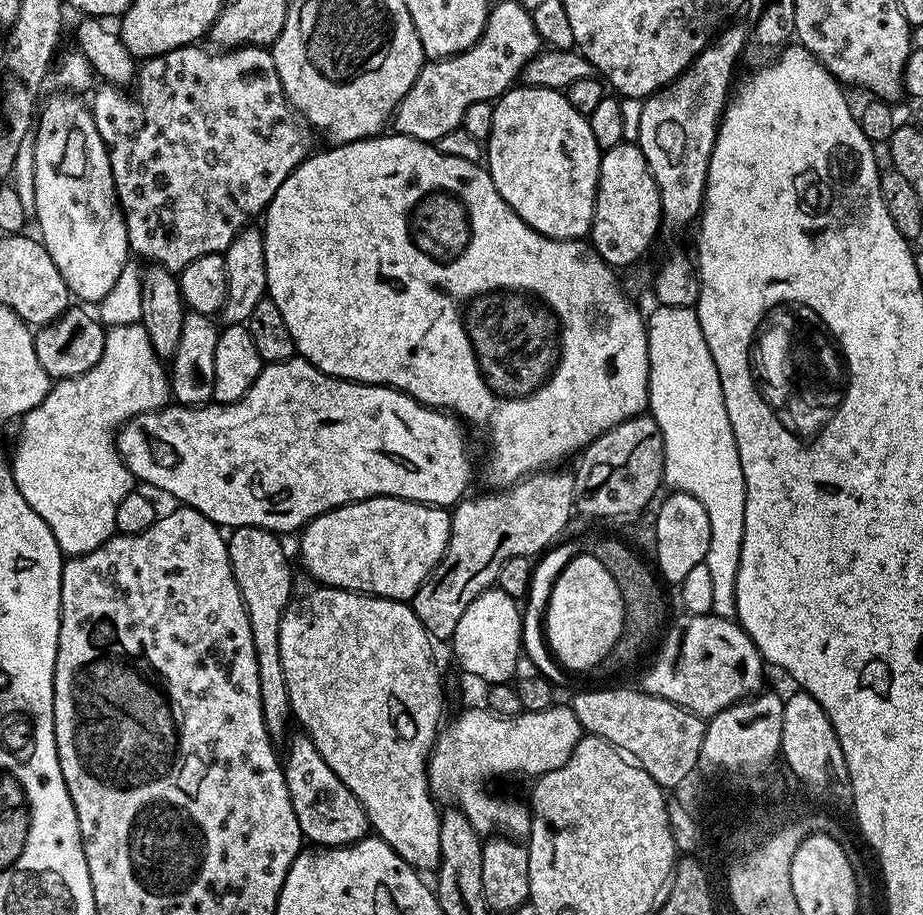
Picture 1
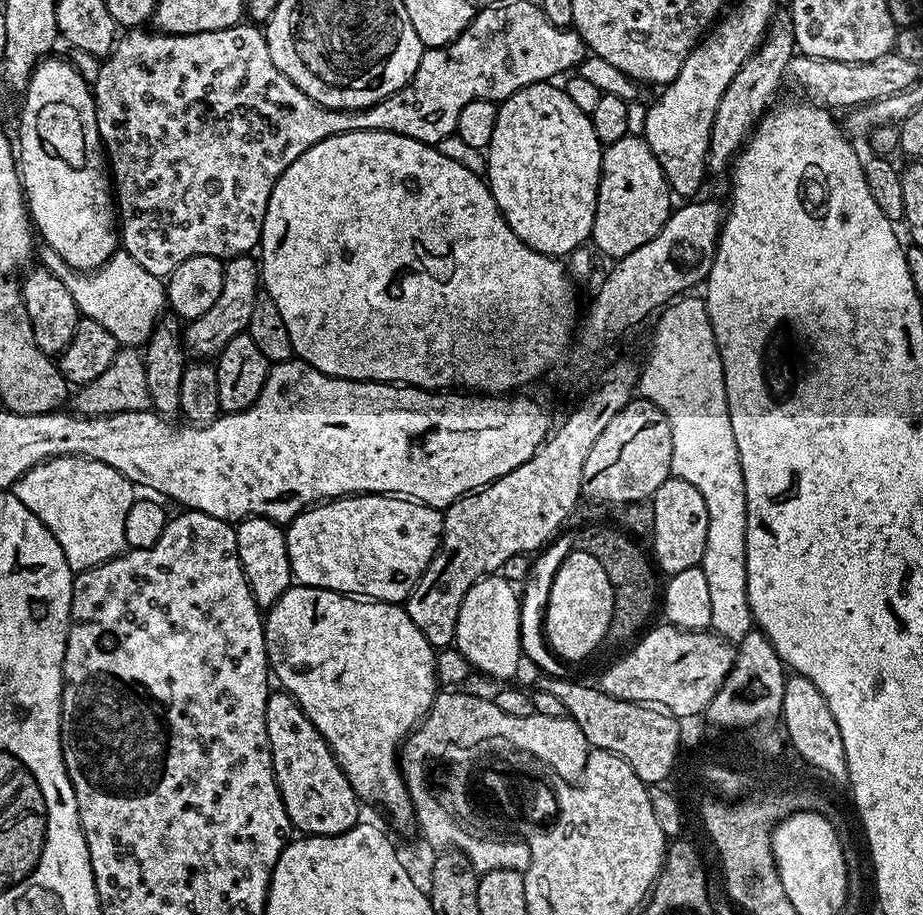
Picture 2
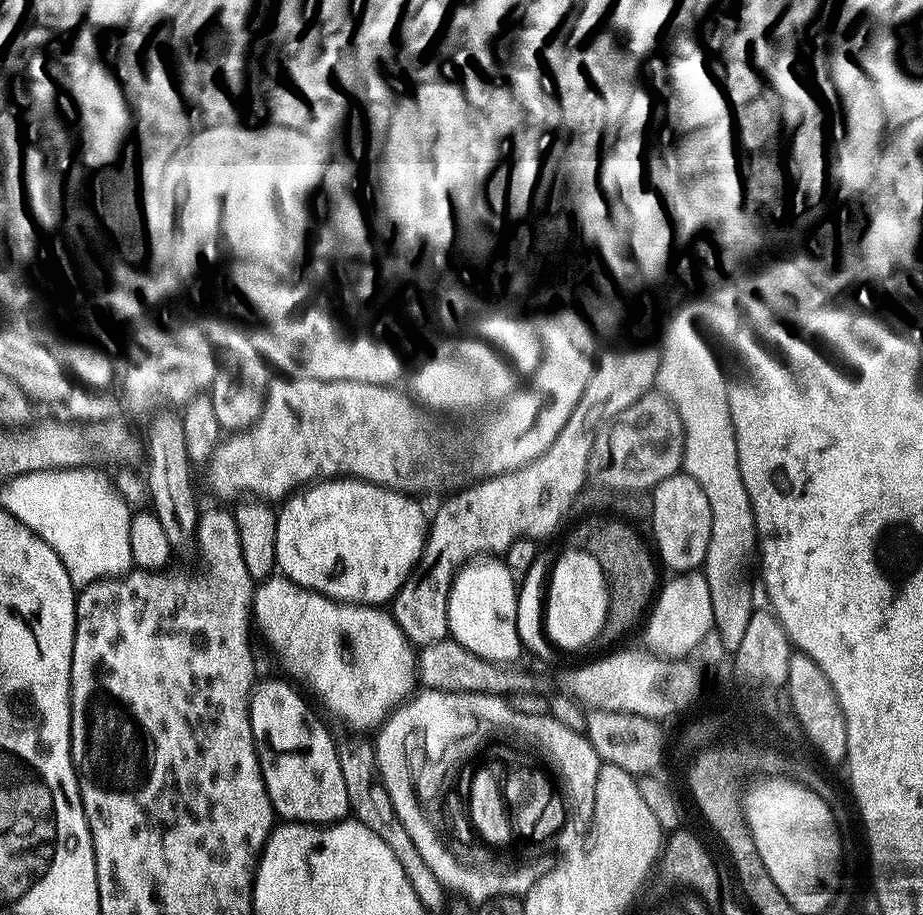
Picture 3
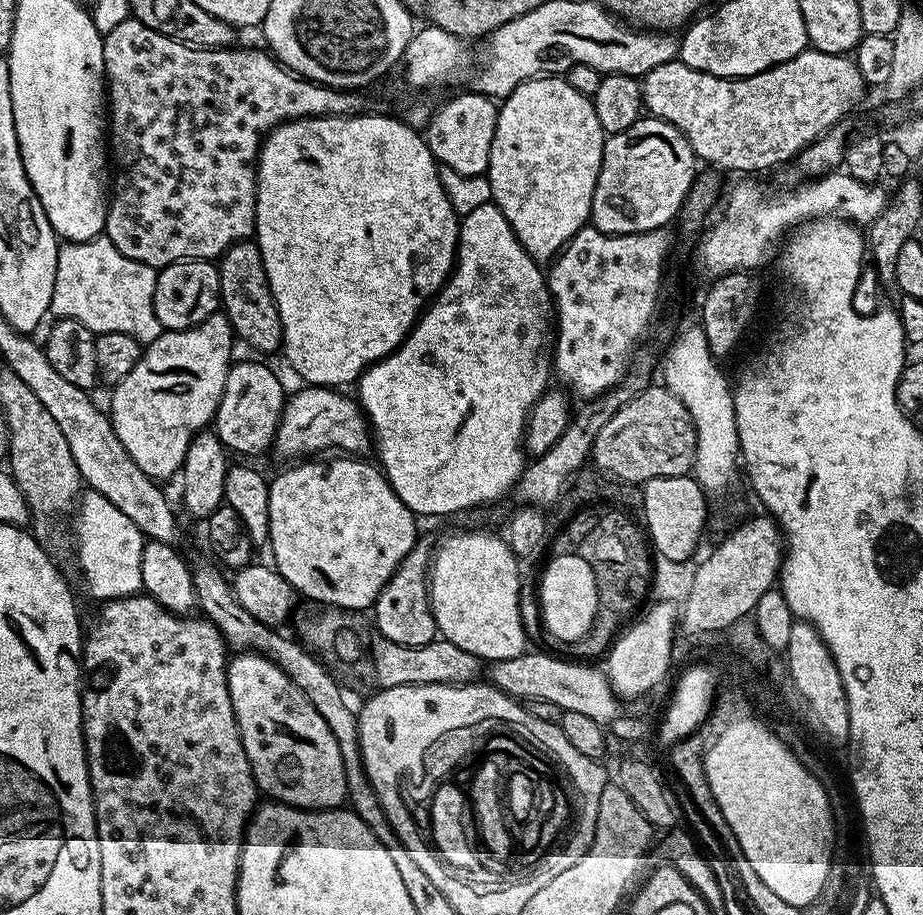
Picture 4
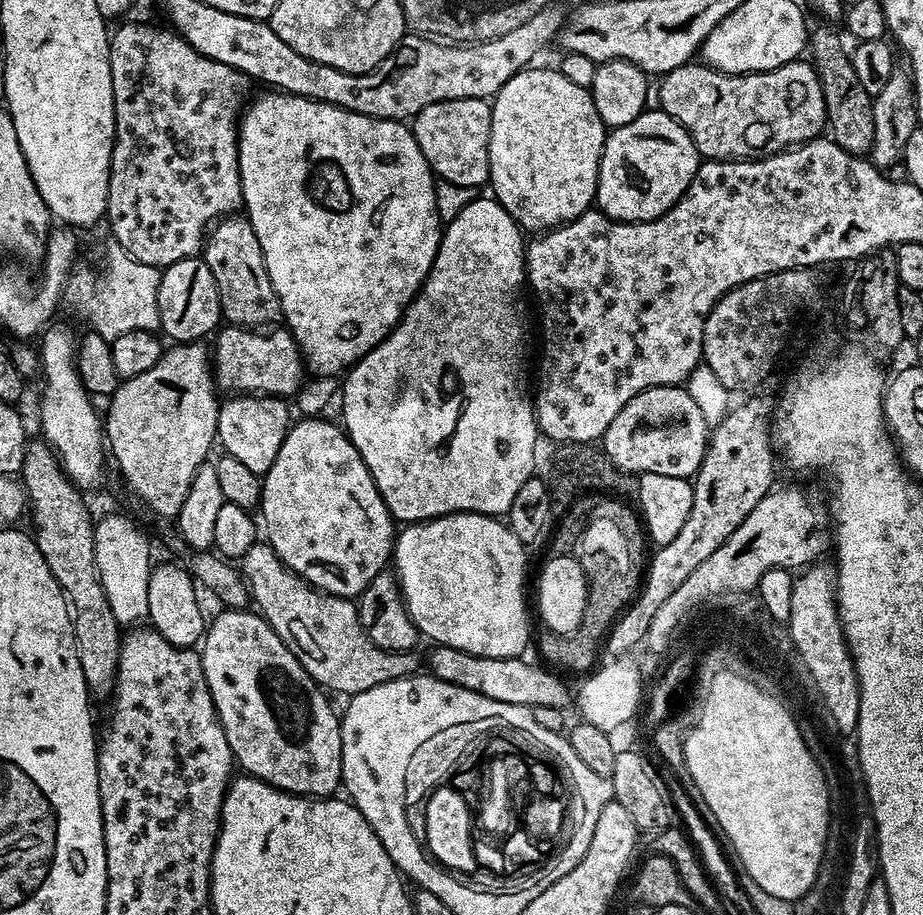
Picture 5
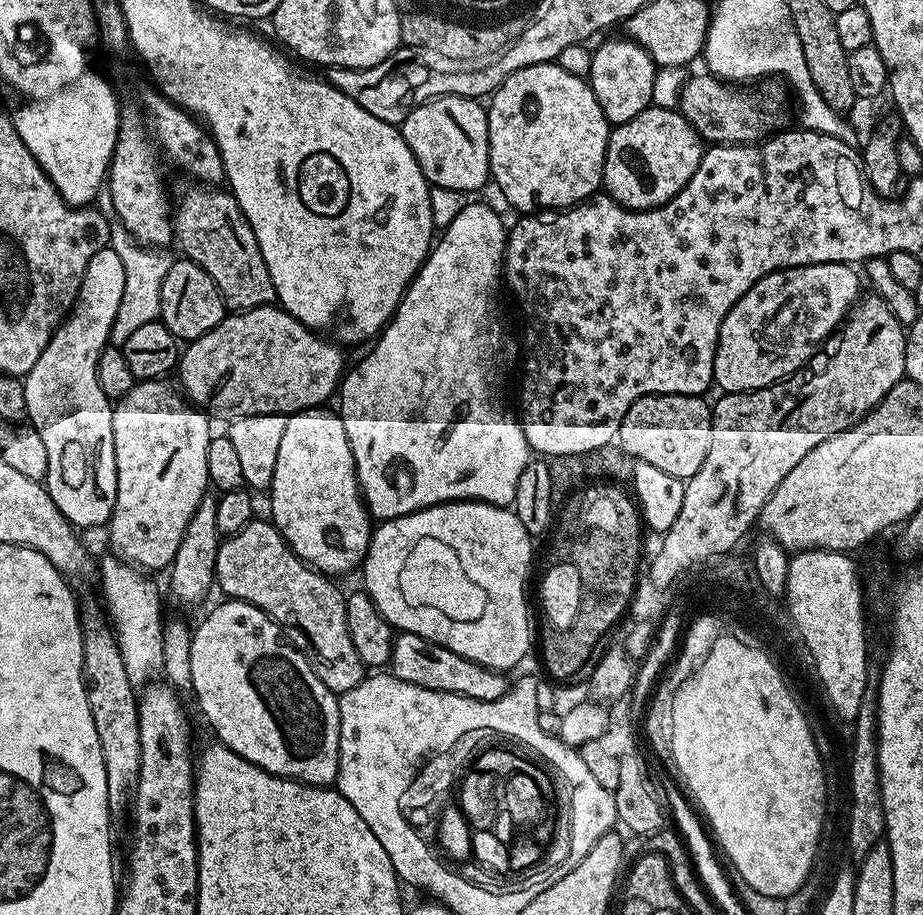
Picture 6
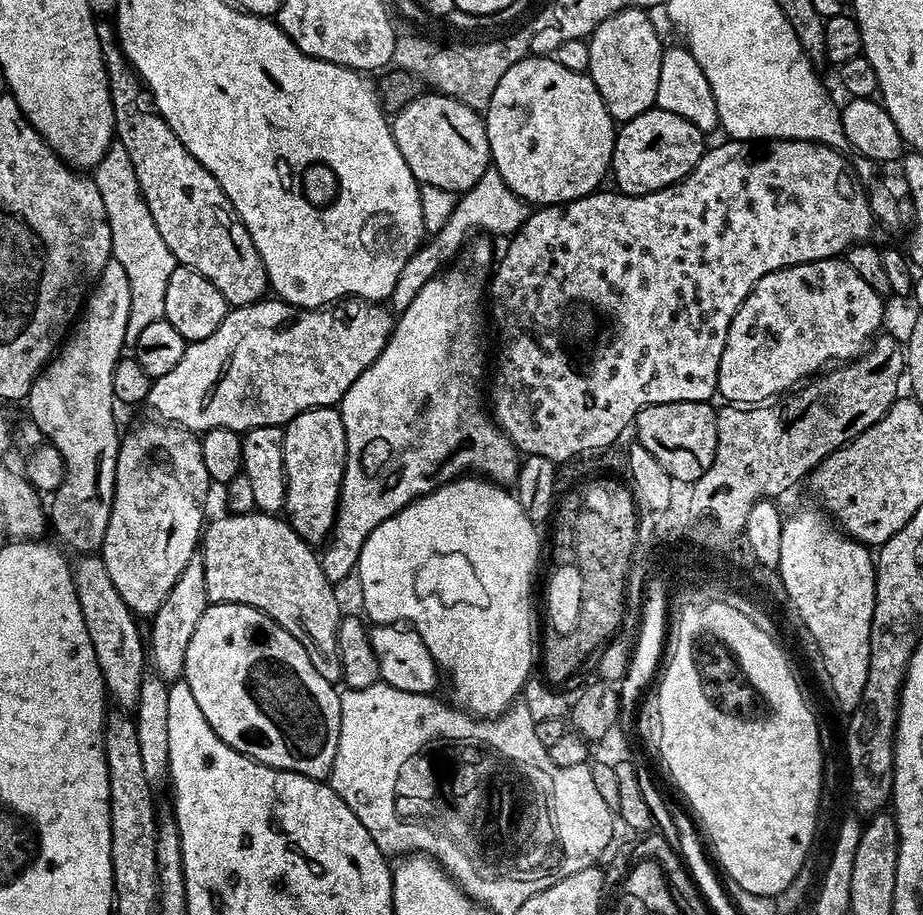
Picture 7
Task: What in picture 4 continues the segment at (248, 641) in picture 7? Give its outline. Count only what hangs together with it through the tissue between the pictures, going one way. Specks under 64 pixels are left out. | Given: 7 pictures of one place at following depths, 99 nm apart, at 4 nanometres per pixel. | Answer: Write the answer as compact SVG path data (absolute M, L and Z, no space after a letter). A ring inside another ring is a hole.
M251 650L241 651L227 661L228 690L230 702L234 706L234 718L238 722L238 730L242 738L242 746L246 750L246 758L250 762L250 770L256 779L257 789L264 792L265 797L273 801L289 804L292 808L338 808L348 799L346 786L346 770L342 766L342 752L338 750L338 742L334 742L334 734L330 734L330 726L314 710L314 702L302 694L298 686L267 657Z

